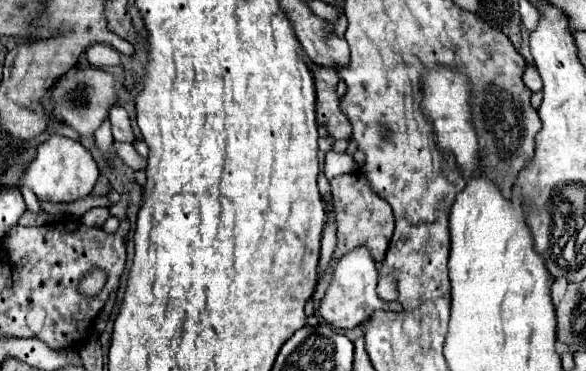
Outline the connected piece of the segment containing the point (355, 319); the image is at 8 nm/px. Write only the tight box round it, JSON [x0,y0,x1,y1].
[318,248,400,328]

